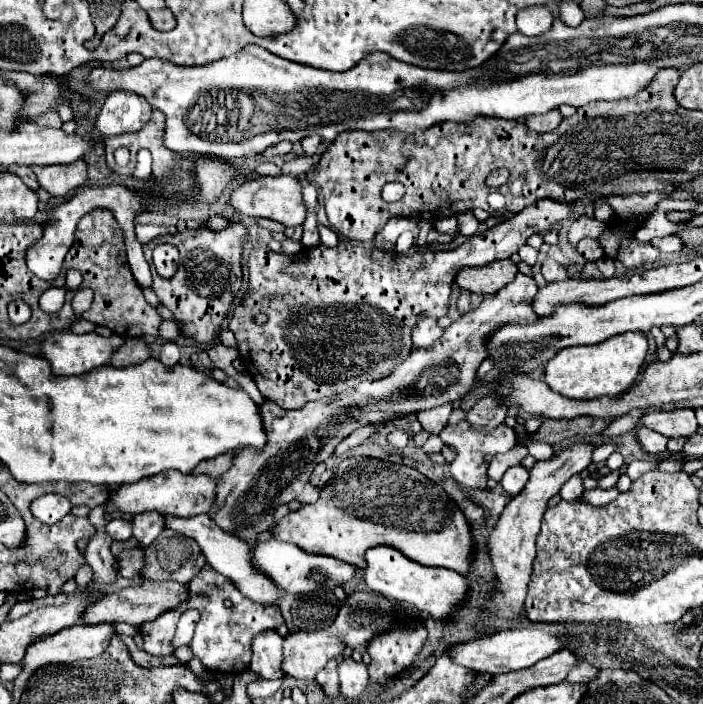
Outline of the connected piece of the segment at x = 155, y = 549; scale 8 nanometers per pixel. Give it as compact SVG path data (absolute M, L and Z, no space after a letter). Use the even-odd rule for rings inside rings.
M165 528L151 546L143 548L145 566L141 578L151 582L179 582L187 584L205 566L205 556L193 538Z

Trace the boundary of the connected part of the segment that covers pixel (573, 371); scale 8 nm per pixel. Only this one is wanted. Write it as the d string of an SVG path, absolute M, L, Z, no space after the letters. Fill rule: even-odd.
M621 334L621 338L609 338L609 342L599 342L597 346L571 346L547 362L545 382L553 392L577 400L621 394L621 390L627 390L637 380L645 354L645 334Z

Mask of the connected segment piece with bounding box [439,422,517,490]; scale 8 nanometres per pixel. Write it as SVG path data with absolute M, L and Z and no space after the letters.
M459 422L455 426L445 426L441 432L439 432L439 438L453 446L457 450L457 458L451 462L451 476L465 488L473 488L473 490L485 490L487 488L487 464L485 464L485 454L499 454L499 452L507 452L511 450L515 444L517 444L517 436L515 436L515 430L509 428L507 424L501 424L497 426L497 430L493 430L491 434L485 434L485 432L477 432L477 430L471 430L469 422Z

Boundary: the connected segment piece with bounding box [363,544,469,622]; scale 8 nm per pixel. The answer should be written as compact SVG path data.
M387 544L369 548L365 552L365 558L367 558L367 568L363 570L363 574L365 574L367 586L373 592L379 592L393 600L405 600L405 602L413 604L415 608L419 608L423 614L427 614L439 622L447 622L451 618L451 614L465 602L469 582L461 574L457 574L449 568L417 564L411 558L407 558L403 552L395 550L393 546L387 546Z

